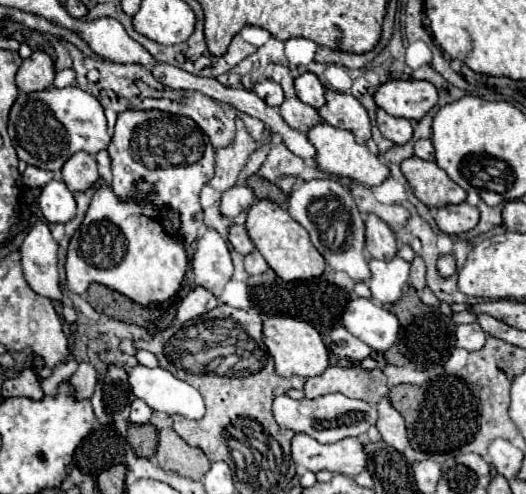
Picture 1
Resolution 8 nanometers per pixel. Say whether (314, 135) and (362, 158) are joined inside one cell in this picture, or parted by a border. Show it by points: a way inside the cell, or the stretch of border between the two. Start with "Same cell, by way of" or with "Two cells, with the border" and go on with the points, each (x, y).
Same cell, by way of (316, 135)

